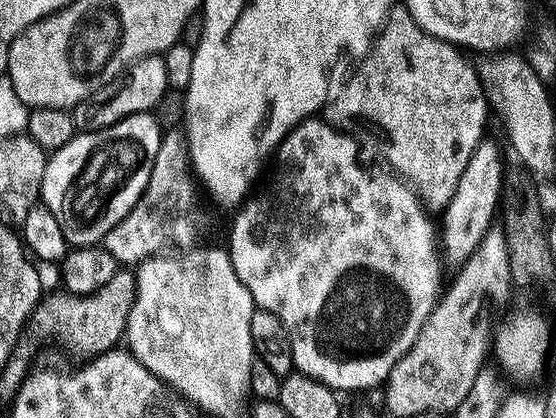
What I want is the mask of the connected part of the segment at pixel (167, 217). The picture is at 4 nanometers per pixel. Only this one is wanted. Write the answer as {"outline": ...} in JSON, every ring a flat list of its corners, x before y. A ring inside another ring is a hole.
{"outline":[[178,128,167,129,162,136,160,152,156,152,156,164,152,164,152,176,148,176,148,184,140,200,136,200,132,212,128,212,128,216,124,216,124,220,120,220,116,228,112,228,103,236,101,249,110,252,123,267,134,268,147,258,156,258,167,252,181,252,197,247,205,239,202,237,210,226,210,218,206,215,201,200,198,199,198,190,200,194,200,186,190,162,190,150,186,146,185,133]]}

